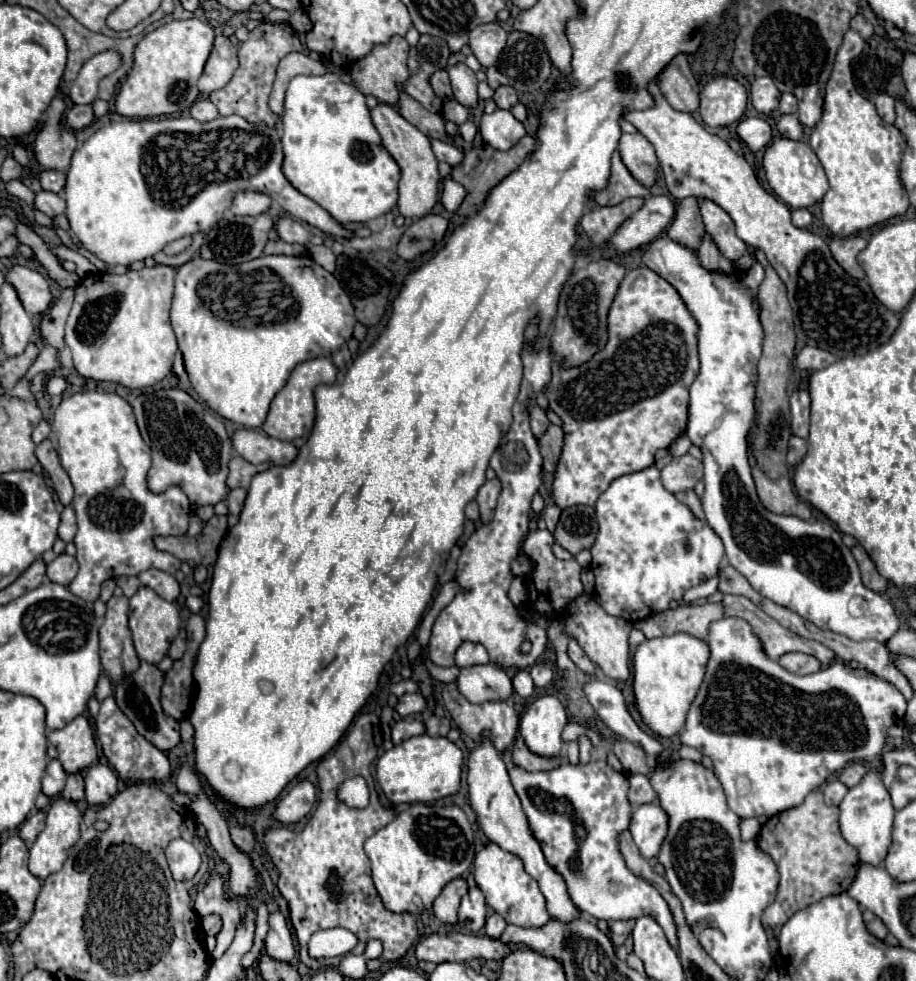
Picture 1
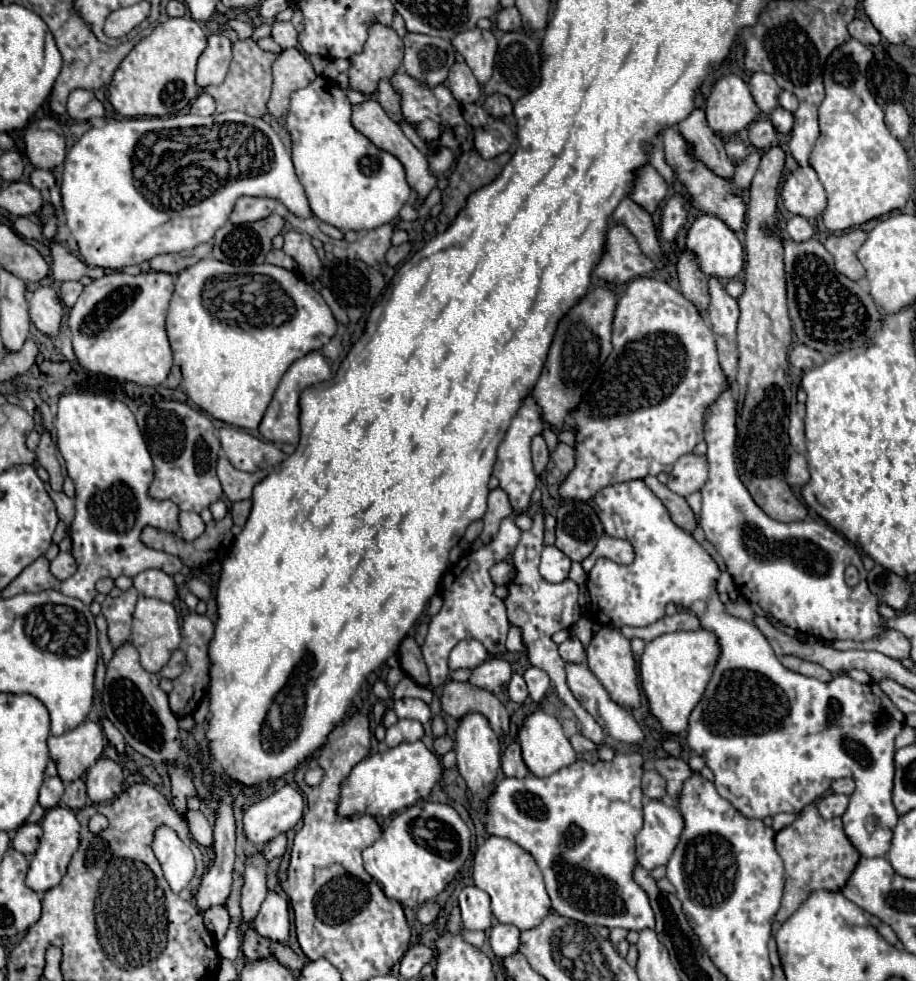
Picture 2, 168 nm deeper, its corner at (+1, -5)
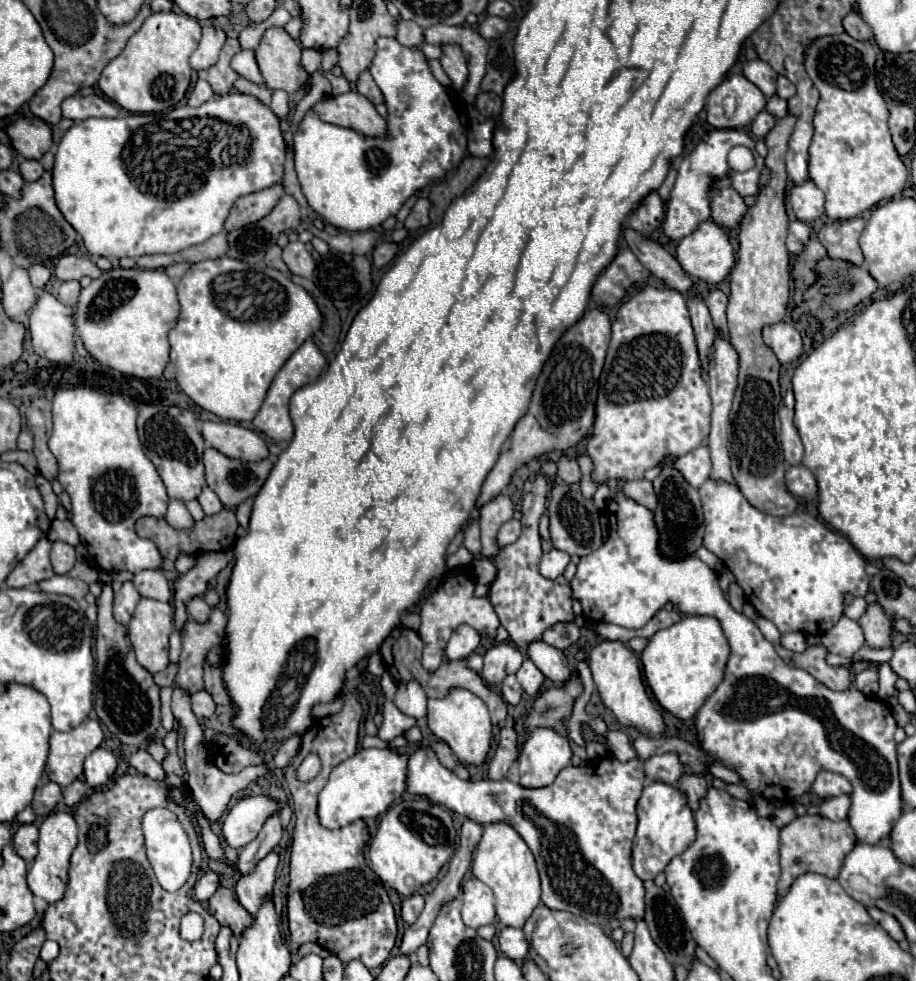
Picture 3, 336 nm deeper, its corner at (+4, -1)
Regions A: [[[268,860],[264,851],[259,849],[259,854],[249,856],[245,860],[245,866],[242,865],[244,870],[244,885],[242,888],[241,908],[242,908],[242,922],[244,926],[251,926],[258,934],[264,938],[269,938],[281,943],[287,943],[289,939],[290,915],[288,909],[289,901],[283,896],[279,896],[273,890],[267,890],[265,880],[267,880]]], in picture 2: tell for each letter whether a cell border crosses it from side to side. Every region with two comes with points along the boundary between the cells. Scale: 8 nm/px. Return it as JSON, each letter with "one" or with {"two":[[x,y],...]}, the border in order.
{"A":{"two":[[267,890],[256,914],[251,920],[252,924]]}}

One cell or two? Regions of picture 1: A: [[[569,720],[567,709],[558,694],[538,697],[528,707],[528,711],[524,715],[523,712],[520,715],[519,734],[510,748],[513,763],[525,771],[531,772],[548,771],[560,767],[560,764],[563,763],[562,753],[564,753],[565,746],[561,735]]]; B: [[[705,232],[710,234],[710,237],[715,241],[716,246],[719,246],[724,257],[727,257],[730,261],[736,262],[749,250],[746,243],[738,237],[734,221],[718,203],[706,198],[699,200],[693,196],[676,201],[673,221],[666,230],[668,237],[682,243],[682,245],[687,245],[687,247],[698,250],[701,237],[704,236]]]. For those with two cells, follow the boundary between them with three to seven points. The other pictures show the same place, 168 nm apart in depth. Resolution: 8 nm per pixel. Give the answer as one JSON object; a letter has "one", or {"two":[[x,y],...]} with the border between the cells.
{"A":{"two":[[518,734],[533,752],[544,756],[561,755]]},"B":{"two":[[701,200],[699,212],[705,231]]}}

